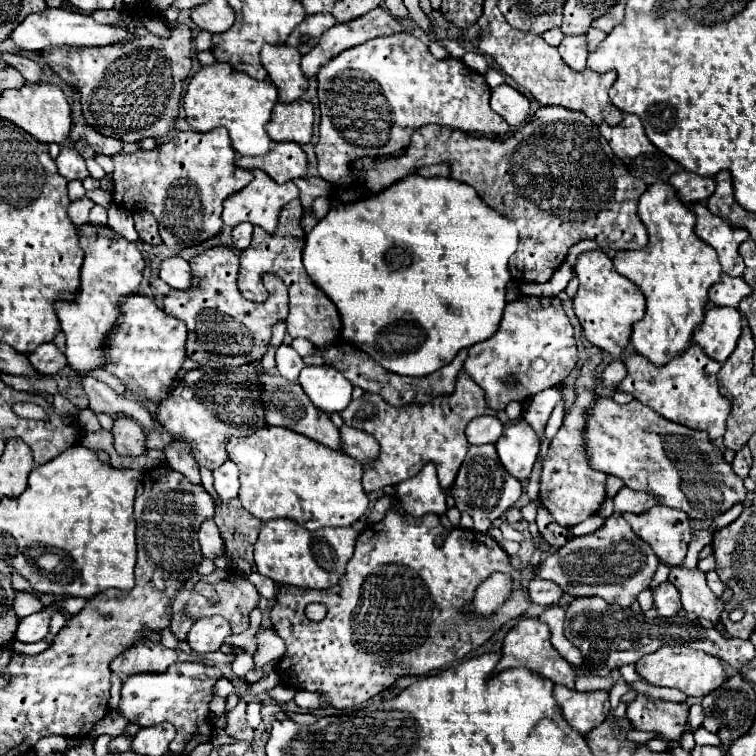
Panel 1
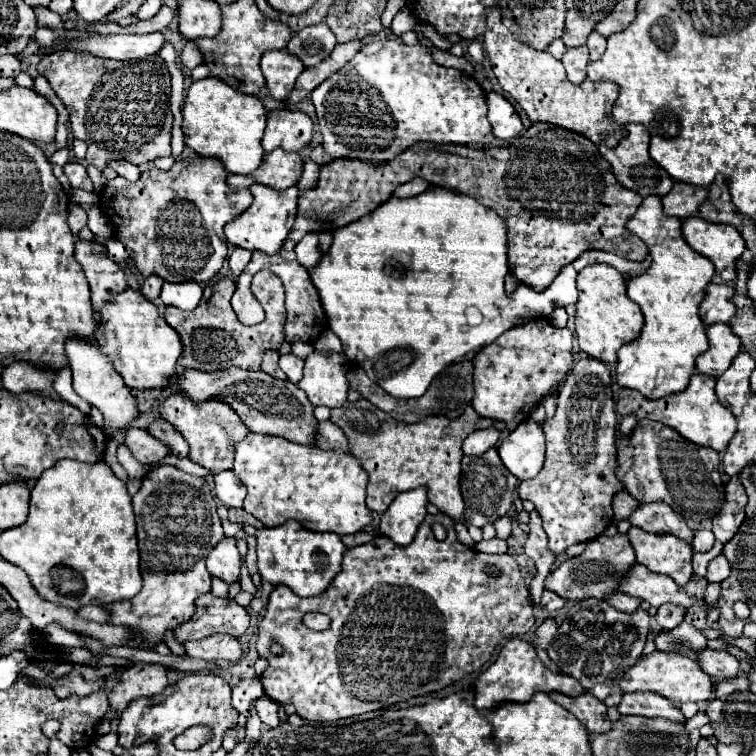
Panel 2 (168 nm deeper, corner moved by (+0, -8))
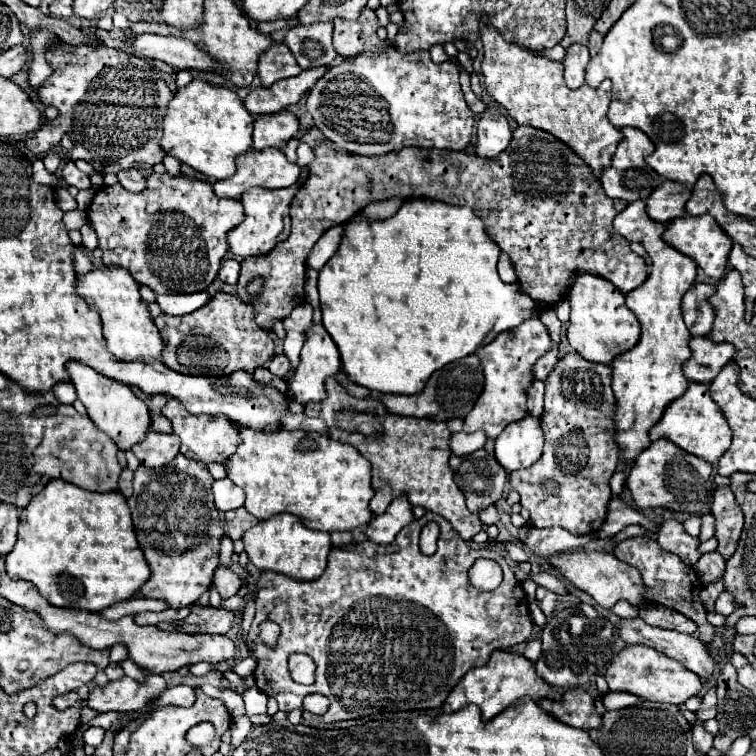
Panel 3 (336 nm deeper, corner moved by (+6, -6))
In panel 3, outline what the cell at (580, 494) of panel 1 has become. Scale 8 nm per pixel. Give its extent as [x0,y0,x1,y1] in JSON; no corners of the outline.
[509,352,619,534]

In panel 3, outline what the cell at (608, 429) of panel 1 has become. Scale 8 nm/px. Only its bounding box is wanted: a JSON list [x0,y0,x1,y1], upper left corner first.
[627,438,713,514]

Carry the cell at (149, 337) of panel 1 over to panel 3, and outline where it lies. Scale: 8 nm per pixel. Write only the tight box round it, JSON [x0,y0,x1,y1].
[77,266,165,362]

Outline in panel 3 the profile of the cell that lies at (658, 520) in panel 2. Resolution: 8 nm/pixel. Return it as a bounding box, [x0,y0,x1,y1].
[655,520,699,566]

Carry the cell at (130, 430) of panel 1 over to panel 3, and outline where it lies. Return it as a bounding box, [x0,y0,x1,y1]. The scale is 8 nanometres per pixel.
[131,430,179,468]

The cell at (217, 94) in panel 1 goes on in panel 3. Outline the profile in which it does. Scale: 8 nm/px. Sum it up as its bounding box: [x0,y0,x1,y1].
[161,80,253,180]

